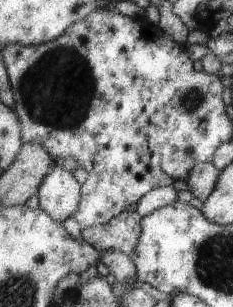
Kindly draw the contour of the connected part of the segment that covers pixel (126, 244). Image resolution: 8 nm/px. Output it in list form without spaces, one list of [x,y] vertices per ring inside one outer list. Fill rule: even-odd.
[[[125,211],[104,226],[80,228],[80,235],[84,242],[92,244],[100,251],[114,250],[131,256],[142,234],[142,221],[143,217],[137,211]]]

